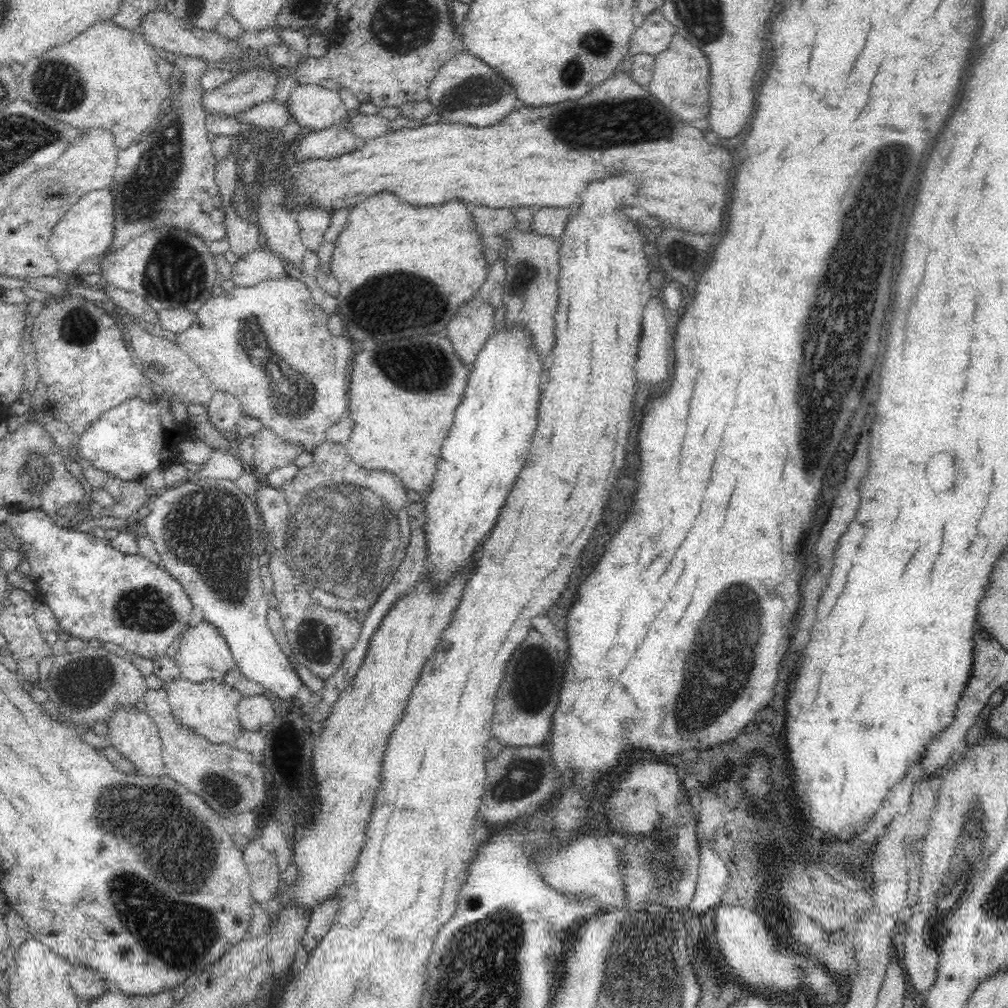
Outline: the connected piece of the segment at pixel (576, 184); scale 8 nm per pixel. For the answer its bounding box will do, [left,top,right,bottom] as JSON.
[284,69,732,237]

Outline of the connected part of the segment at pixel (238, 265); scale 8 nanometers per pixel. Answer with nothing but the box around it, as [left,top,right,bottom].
[231,248,290,287]

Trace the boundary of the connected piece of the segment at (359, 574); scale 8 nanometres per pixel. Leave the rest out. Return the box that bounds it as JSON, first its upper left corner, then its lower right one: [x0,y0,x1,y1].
[281,441,410,613]

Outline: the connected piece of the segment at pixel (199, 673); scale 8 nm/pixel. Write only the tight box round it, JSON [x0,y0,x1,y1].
[175,621,235,683]

